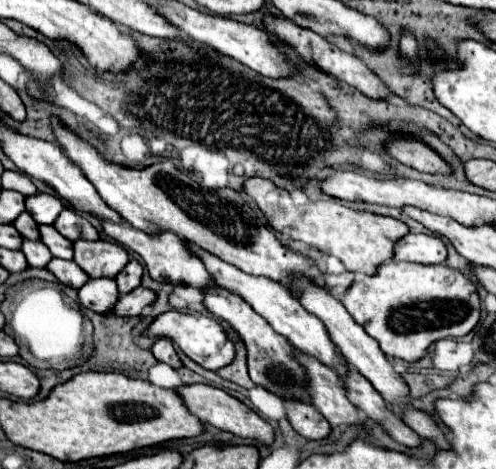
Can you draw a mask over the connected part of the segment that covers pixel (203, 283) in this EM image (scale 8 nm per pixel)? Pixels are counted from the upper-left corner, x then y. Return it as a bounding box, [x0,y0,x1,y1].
[100,220,216,290]

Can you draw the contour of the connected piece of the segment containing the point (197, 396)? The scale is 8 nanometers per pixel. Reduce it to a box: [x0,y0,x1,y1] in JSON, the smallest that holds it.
[176,384,274,446]

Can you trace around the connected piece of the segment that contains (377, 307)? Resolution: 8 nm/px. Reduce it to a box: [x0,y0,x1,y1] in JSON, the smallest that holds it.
[342,260,480,362]

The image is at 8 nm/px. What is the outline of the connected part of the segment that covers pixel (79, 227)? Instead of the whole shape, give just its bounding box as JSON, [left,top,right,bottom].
[54,208,98,242]

